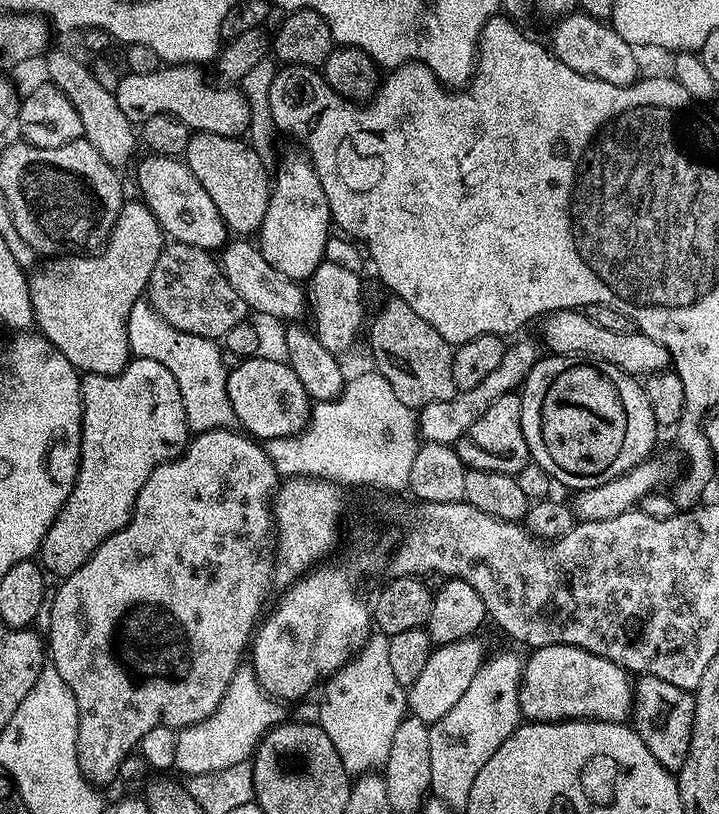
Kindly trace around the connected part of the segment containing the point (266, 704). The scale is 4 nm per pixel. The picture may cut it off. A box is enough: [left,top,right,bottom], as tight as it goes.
[174,666,285,777]

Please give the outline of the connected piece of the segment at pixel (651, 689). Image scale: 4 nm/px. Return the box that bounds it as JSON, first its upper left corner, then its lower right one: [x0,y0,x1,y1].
[631,676,695,772]

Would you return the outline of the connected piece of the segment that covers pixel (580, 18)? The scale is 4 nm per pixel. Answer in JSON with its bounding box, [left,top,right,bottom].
[550,10,641,86]

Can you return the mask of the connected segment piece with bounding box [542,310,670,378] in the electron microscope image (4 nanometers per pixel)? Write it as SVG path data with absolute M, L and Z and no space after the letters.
M561 310L549 312L543 317L544 344L549 353L558 356L573 355L577 358L591 358L610 366L618 366L623 372L629 372L637 378L647 378L654 372L663 372L669 367L666 346L654 342L646 334L635 330L619 332L618 330L602 330L583 311Z

